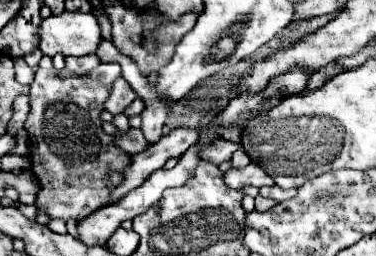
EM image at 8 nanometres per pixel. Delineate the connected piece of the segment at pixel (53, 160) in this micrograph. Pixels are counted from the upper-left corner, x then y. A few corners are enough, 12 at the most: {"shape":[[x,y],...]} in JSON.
{"shape":[[116,63],[38,69],[24,123],[36,209],[84,219],[132,155],[102,131]]}

